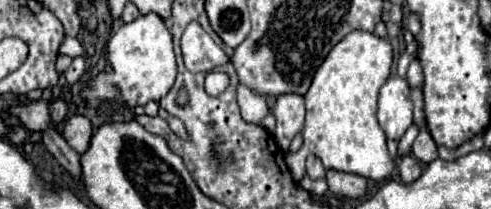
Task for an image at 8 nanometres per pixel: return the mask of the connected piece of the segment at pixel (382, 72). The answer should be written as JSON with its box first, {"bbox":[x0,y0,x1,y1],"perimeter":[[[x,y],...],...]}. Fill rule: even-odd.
{"bbox":[285,30,395,182],"perimeter":[[[361,30],[347,34],[329,52],[305,94],[307,118],[303,128],[303,146],[295,154],[285,154],[291,176],[297,182],[305,176],[305,160],[309,154],[319,156],[327,170],[359,174],[377,182],[391,176],[395,162],[387,152],[387,138],[375,116],[377,94],[391,72],[391,62],[391,44]]]}

